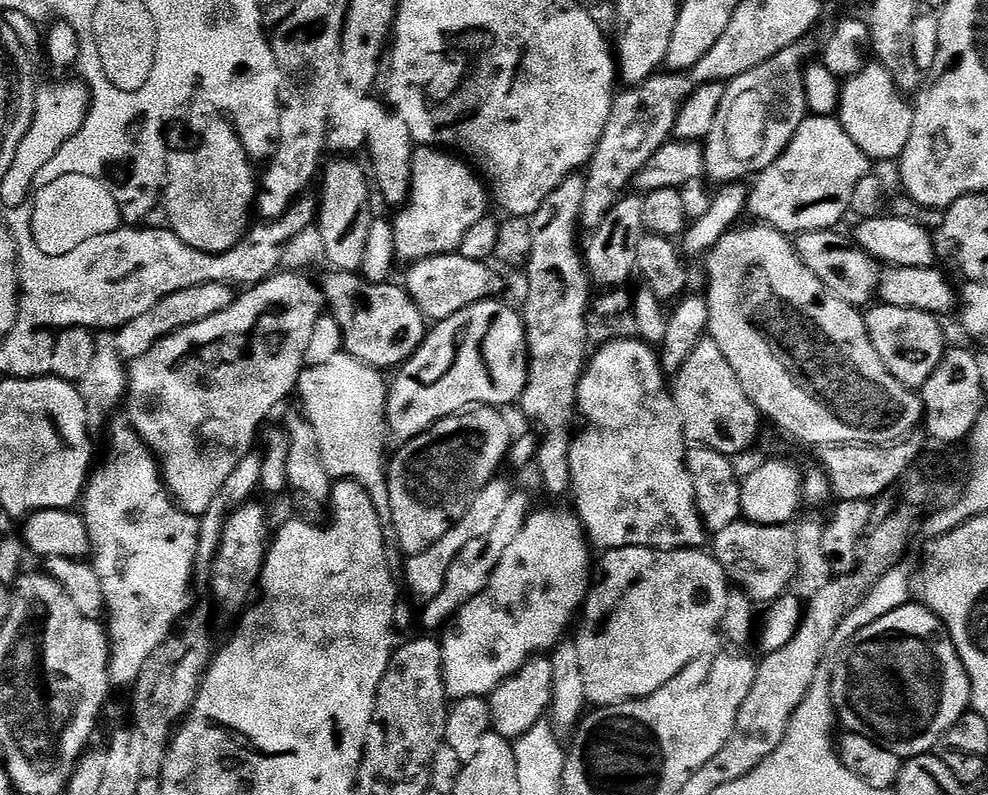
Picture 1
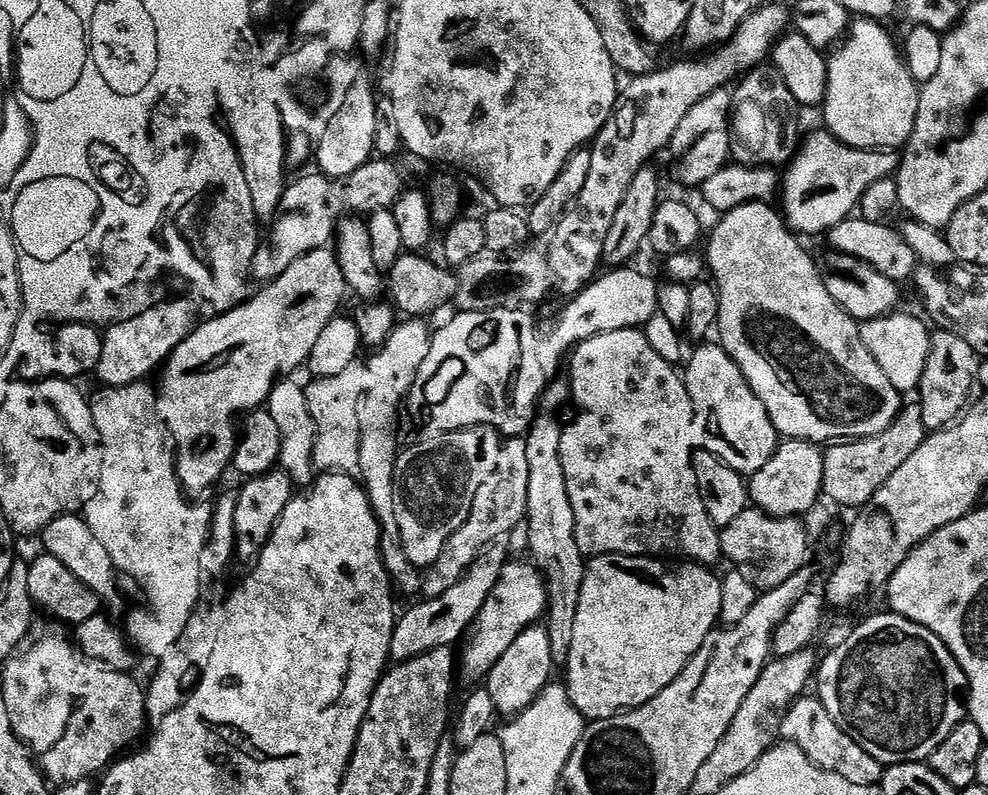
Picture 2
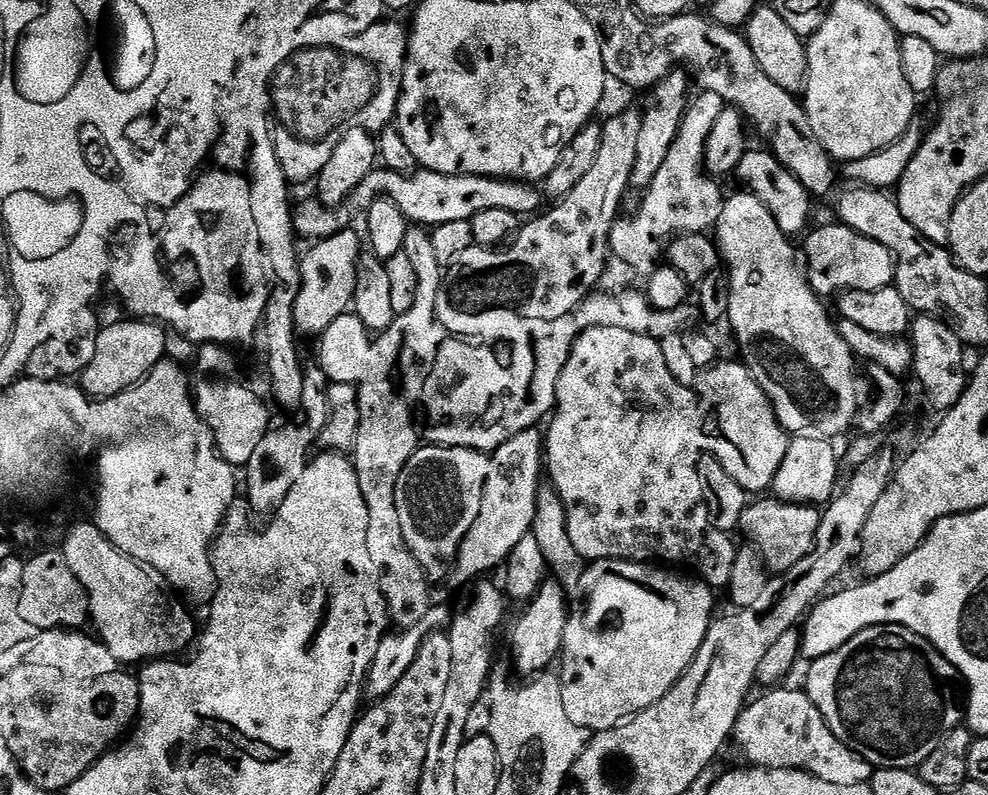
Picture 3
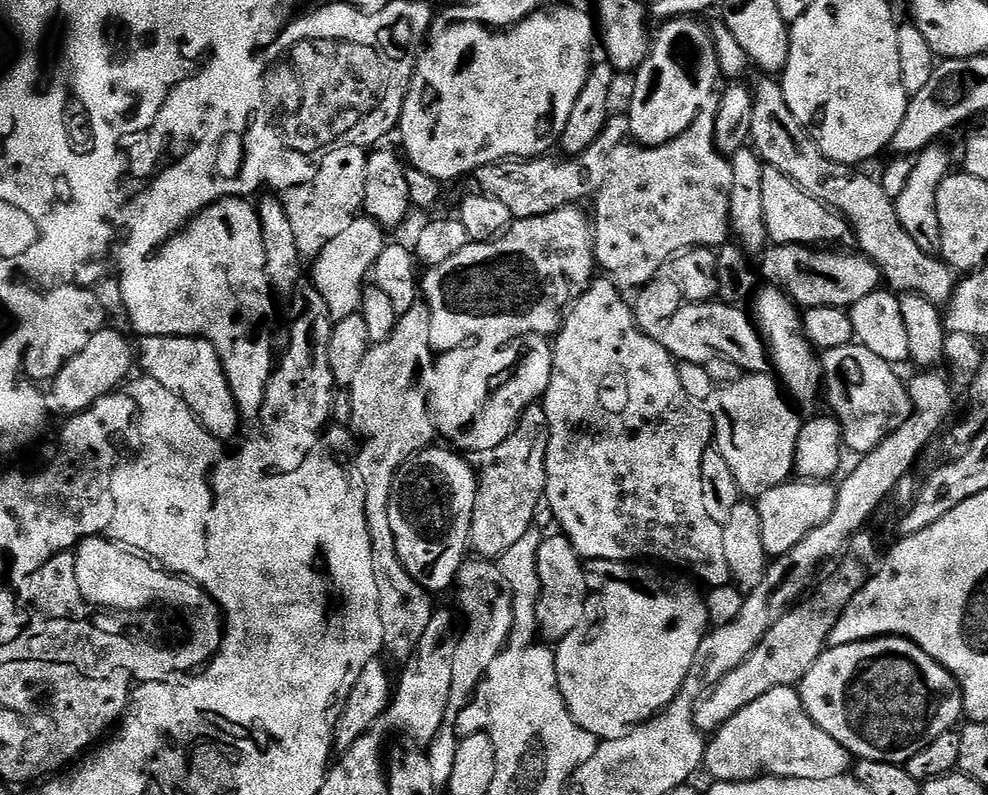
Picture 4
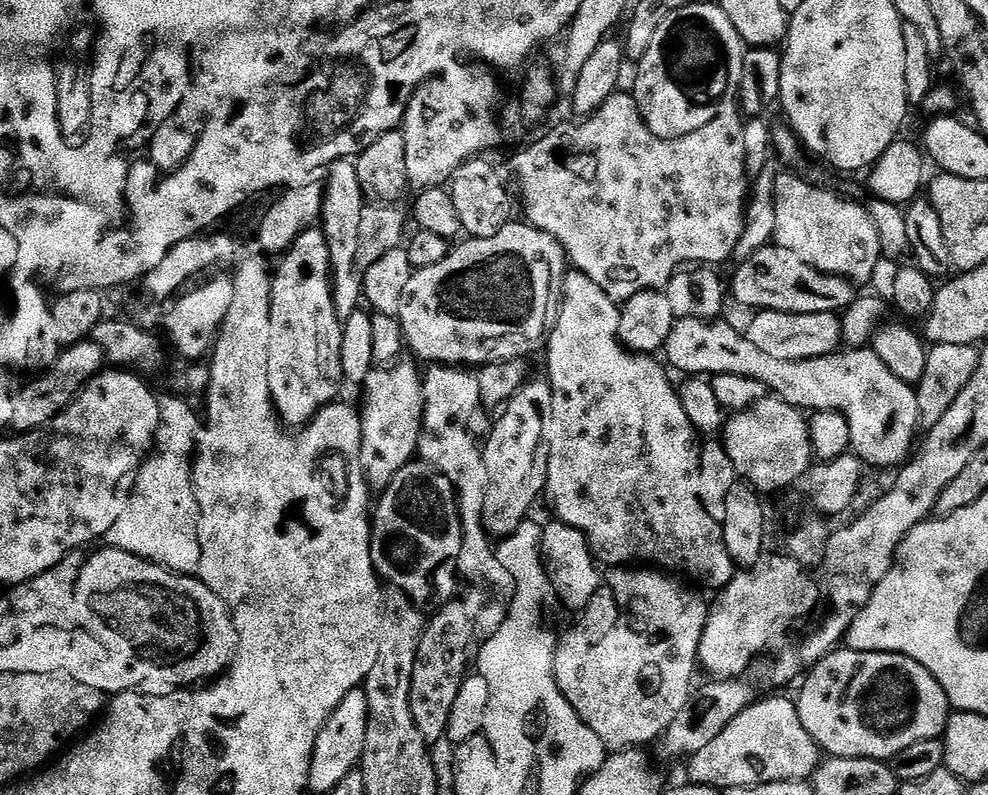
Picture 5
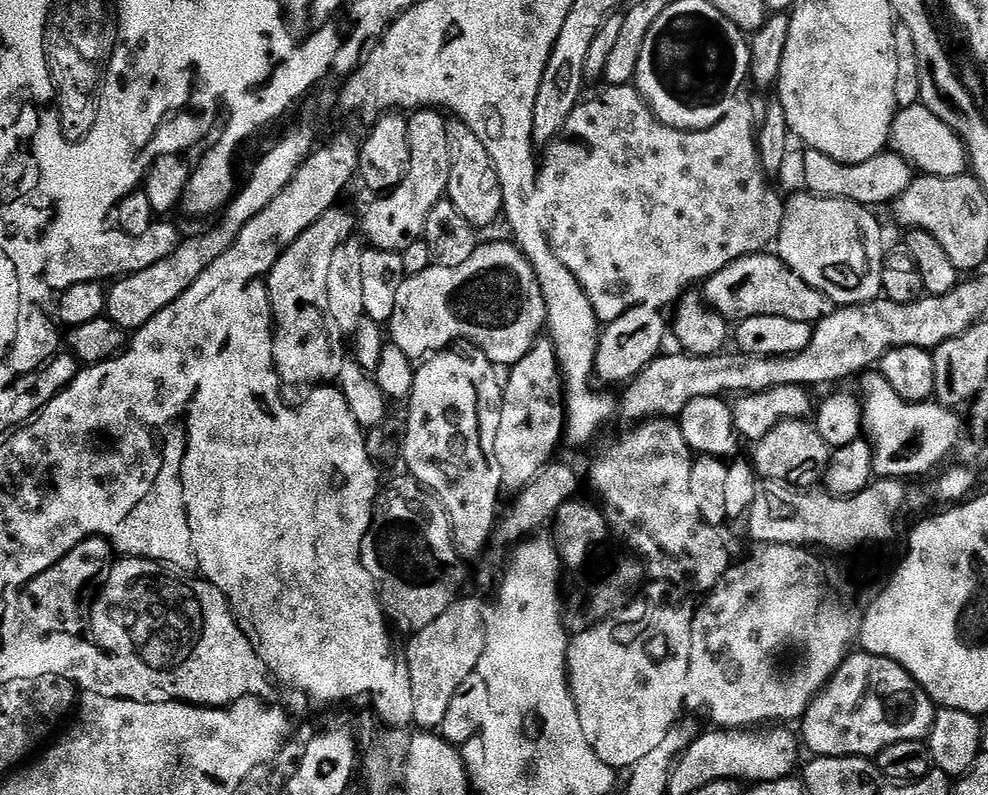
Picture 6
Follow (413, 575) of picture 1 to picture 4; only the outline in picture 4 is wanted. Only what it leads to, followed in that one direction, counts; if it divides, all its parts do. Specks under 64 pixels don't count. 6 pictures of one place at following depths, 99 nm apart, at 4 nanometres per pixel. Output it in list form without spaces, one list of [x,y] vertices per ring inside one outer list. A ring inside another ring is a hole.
[[[533,406],[525,410],[506,442],[483,457],[468,535],[471,551],[477,557],[500,558],[522,534],[533,531],[532,519],[545,499],[547,445],[548,419],[543,407]]]

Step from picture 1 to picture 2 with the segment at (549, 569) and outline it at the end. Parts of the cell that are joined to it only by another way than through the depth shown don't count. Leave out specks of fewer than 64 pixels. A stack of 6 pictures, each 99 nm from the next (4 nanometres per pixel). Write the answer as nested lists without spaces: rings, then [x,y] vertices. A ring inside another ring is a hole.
[[[531,562],[525,564],[505,563],[500,572],[500,580],[486,598],[485,605],[477,614],[463,641],[464,653],[459,653],[458,668],[465,672],[472,682],[480,682],[488,672],[506,654],[506,649],[514,643],[514,638],[522,634],[522,630],[539,625],[545,619],[548,610],[548,587],[539,568]]]

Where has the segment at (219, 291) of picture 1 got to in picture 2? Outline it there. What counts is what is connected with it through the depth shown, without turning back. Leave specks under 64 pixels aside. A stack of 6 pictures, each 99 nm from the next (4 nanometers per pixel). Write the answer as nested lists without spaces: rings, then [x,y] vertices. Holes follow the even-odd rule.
[[[168,300],[158,302],[150,310],[138,314],[138,318],[130,318],[126,322],[107,325],[102,339],[102,358],[98,362],[95,375],[109,388],[126,386],[149,379],[148,375],[167,360],[168,355],[192,335],[197,327],[196,312],[184,300]]]

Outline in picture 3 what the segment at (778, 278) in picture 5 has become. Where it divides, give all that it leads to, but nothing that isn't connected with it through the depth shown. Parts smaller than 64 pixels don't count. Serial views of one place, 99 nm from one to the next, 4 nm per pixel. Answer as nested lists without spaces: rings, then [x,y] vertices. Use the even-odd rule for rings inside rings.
[[[839,222],[814,228],[803,237],[805,240],[802,260],[806,265],[808,285],[815,290],[817,296],[829,298],[828,296],[834,295],[835,297],[849,290],[869,292],[889,287],[895,281],[896,260],[892,252],[886,250],[886,246],[882,246],[882,242],[874,242],[874,238],[866,238]]]

